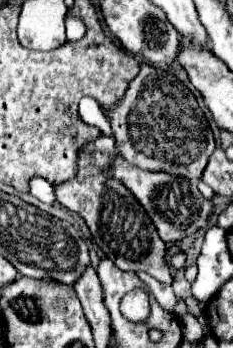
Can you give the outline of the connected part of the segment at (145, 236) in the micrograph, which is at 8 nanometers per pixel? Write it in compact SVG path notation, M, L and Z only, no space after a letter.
M101 135L91 143L93 157L103 159L103 163L95 159L89 161L89 145L85 145L79 153L79 171L75 179L55 187L57 201L85 219L93 241L101 247L105 257L109 257L121 271L145 271L157 281L171 285L173 277L165 261L167 245L159 239L151 217L145 215L141 203L133 197L133 193L129 193L129 189L125 189L125 185L121 185L121 181L117 181L115 177L105 177L105 173L101 173L101 169L105 169L107 165L105 159L115 157L115 139Z

